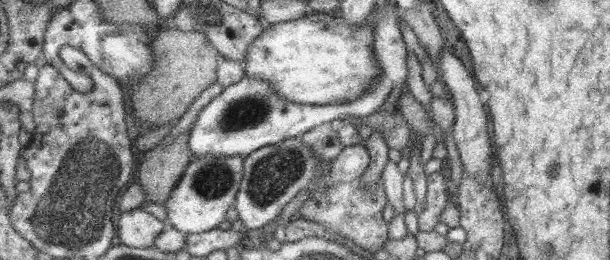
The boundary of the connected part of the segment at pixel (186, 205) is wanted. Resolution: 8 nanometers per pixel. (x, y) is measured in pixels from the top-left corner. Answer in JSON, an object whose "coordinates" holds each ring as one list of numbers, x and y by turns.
{"coordinates":[[206,155,196,158,189,166,185,178,166,204,168,224,186,234,205,233,226,221,228,209,235,205,245,167,243,156]]}

